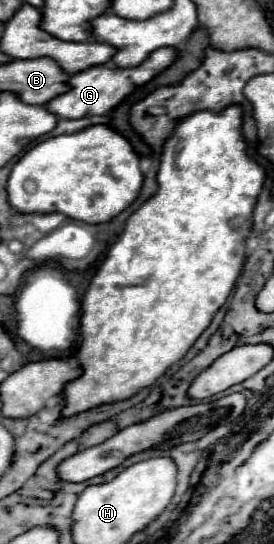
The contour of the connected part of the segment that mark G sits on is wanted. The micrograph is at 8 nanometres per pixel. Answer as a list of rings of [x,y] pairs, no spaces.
[[[159,48],[155,52],[151,52],[137,68],[115,68],[115,66],[95,66],[95,68],[87,68],[83,72],[77,72],[73,76],[69,76],[67,86],[69,90],[55,96],[53,100],[49,100],[45,104],[45,108],[55,114],[61,116],[65,120],[77,120],[77,118],[85,118],[85,116],[101,116],[107,114],[109,110],[113,110],[125,96],[129,96],[131,92],[135,92],[135,88],[147,84],[155,74],[159,74],[161,70],[165,70],[173,60],[177,58],[177,50],[175,48]]]

